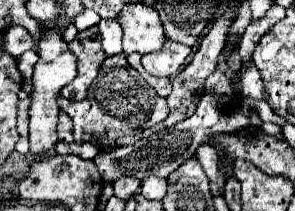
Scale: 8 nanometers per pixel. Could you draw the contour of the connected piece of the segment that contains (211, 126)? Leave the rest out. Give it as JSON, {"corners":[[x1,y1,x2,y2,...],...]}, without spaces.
{"corners":[[205,92,197,104,197,110,191,118,177,122,171,128,153,132,149,138,141,138,131,146,119,146,109,152,99,152,95,156,95,164,99,168,99,174,105,182,113,182,121,176,137,176,139,180,145,180,149,174,167,178,179,164,195,156,195,150,201,142,207,142,207,138,213,132,239,132,248,126,248,118,245,112,239,110,232,115,225,115,217,108,217,94,215,92]]}

